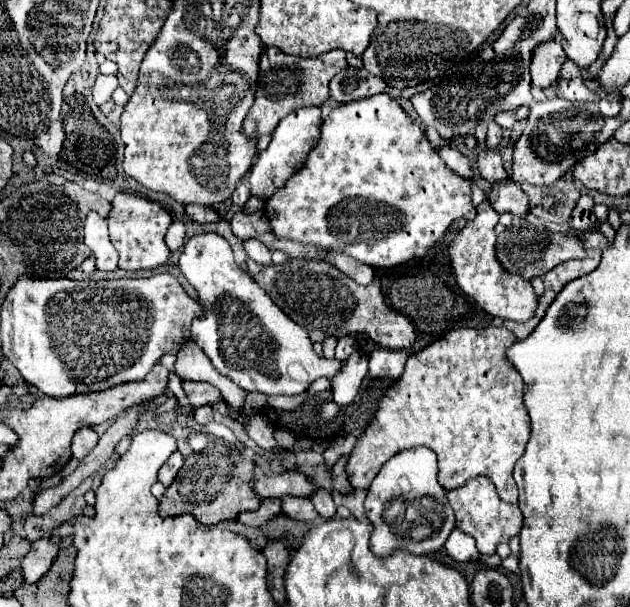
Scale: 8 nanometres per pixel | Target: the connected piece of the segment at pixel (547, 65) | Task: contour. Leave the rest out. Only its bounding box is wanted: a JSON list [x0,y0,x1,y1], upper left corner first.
[532,41,566,89]

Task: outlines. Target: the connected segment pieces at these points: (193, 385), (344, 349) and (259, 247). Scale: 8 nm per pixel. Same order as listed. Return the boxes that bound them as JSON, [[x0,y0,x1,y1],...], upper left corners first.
[[182,381,224,407],[334,337,356,361],[244,239,272,265]]

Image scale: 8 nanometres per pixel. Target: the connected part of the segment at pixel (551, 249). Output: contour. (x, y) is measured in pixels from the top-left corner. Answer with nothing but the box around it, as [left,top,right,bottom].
[496,221,586,281]

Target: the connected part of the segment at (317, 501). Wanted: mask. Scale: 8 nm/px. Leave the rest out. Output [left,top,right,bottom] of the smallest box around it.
[312,489,336,519]

